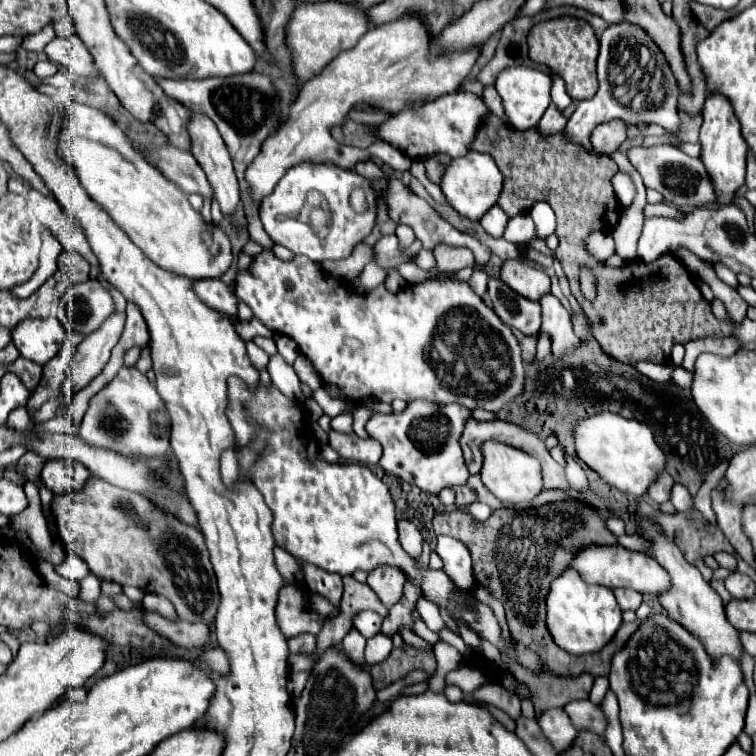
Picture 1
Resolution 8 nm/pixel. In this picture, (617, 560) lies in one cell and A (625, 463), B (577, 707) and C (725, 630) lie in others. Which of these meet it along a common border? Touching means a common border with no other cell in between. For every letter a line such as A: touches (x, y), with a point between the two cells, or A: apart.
A: apart
B: apart
C: touches (666, 571)

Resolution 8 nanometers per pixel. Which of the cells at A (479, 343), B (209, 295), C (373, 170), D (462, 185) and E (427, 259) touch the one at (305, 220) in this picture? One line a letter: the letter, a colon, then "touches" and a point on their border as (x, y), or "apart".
A: touches (305, 256)
B: apart
C: touches (362, 175)
D: apart
E: apart

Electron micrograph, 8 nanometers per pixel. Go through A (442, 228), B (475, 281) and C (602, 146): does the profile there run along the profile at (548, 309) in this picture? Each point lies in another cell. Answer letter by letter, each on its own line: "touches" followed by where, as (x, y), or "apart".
A: apart
B: apart
C: apart

